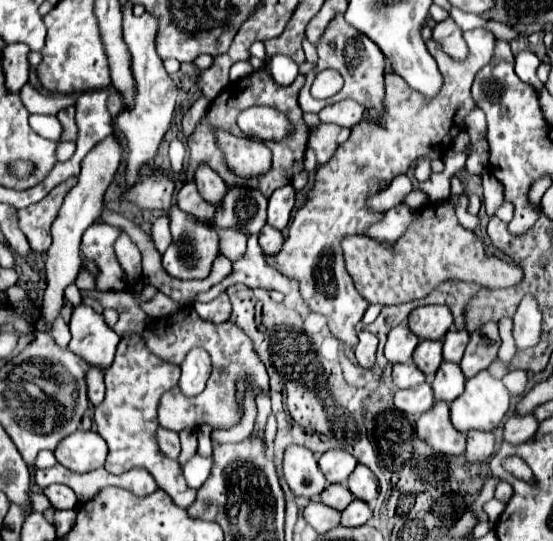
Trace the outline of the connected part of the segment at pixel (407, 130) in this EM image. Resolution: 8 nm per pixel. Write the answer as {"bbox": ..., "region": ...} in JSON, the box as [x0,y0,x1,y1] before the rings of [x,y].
{"bbox":[266,29,496,345],"region":[[[470,29],[470,57],[466,63],[454,63],[448,55],[442,55],[442,47],[438,43],[434,40],[426,42],[430,55],[440,65],[444,77],[442,91],[434,103],[424,103],[422,97],[408,87],[398,74],[385,74],[384,117],[376,123],[364,117],[352,127],[350,139],[336,149],[334,157],[326,165],[320,165],[316,185],[308,193],[306,205],[294,215],[282,249],[274,255],[266,255],[266,261],[272,267],[278,267],[278,271],[284,275],[298,279],[300,293],[308,301],[310,309],[326,315],[330,331],[346,345],[356,345],[358,337],[354,325],[362,319],[368,303],[362,299],[362,295],[358,295],[350,275],[344,271],[340,241],[344,235],[360,235],[366,225],[382,219],[382,215],[370,215],[364,205],[366,197],[378,191],[380,179],[392,179],[406,173],[412,161],[428,155],[428,147],[432,151],[444,149],[448,141],[460,133],[460,129],[456,129],[456,117],[462,115],[464,109],[478,109],[470,95],[470,87],[476,73],[490,63],[494,55],[494,41],[496,39],[488,29]]]}

